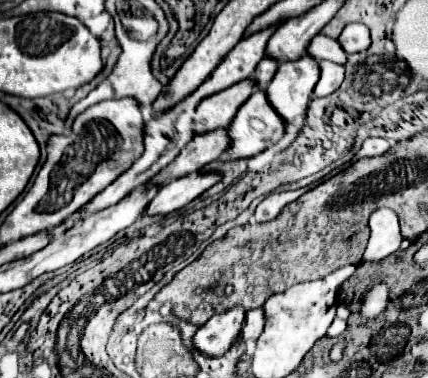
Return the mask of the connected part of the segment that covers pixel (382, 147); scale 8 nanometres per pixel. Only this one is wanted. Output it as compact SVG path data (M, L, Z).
M367 138L361 146L361 150L355 154L355 160L365 158L365 156L379 156L389 150L389 142L383 138Z

